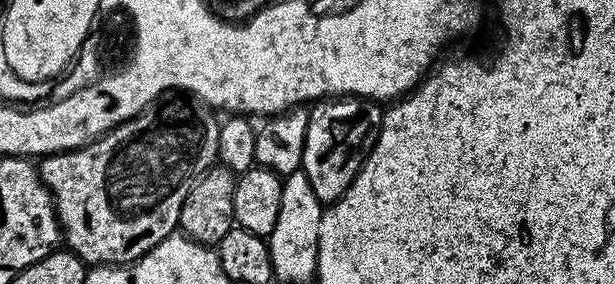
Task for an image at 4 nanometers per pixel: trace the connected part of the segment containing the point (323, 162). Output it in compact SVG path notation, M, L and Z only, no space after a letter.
M335 96L319 100L309 109L300 171L308 178L312 194L324 206L339 200L358 177L362 163L370 157L382 132L383 115L384 108L379 101L361 96Z

